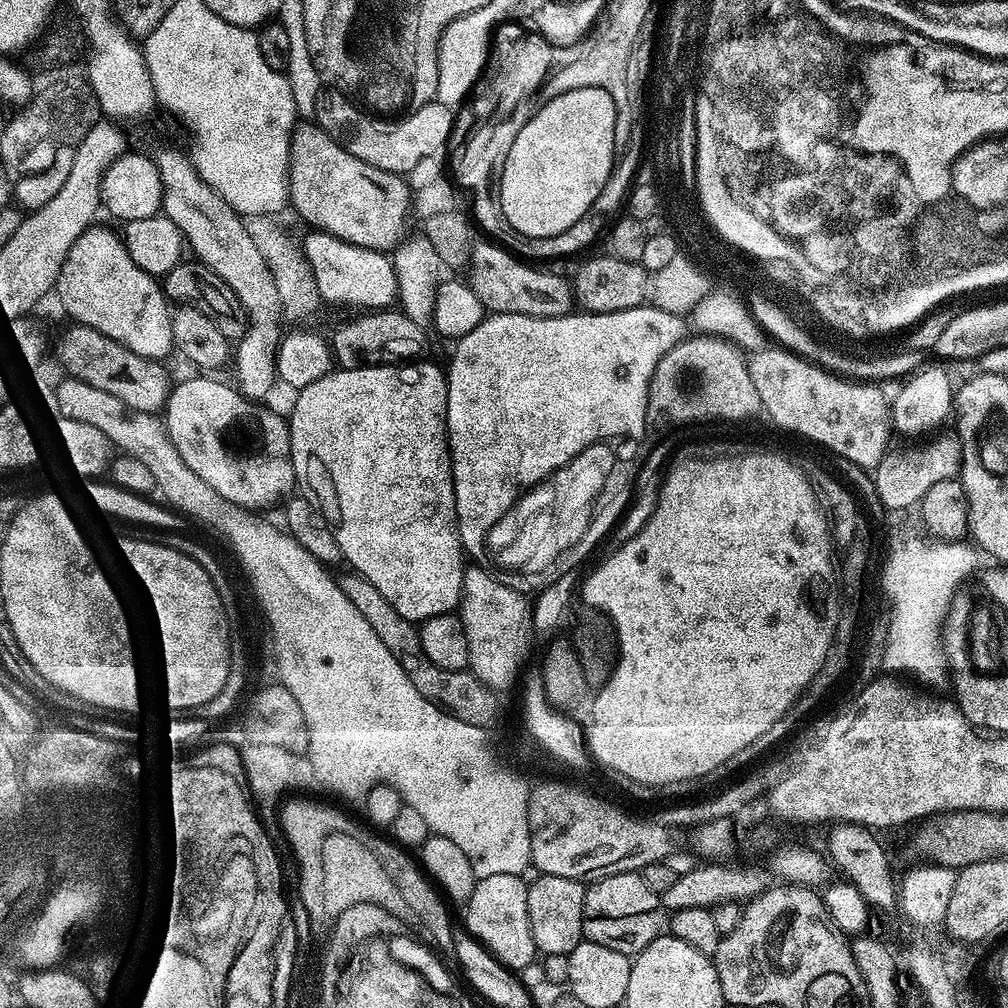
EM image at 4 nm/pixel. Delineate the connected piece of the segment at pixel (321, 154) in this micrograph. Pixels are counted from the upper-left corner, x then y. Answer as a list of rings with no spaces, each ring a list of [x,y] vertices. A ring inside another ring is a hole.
[[[304,122],[292,138],[290,204],[317,229],[354,246],[387,253],[399,248],[408,228],[408,207],[414,192],[403,175],[378,170],[362,158],[354,158],[315,122]]]

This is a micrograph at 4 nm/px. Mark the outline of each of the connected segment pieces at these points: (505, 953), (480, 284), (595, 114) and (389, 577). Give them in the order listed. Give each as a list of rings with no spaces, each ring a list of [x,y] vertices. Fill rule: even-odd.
[[[490,874],[479,877],[474,886],[474,894],[466,901],[468,908],[464,912],[464,924],[468,927],[467,933],[475,937],[497,959],[511,970],[522,970],[526,966],[537,963],[538,949],[530,922],[530,910],[528,909],[529,881],[523,875],[514,874]]]
[[[499,243],[475,245],[470,263],[472,289],[489,313],[509,312],[527,316],[566,316],[574,308],[574,288],[560,276],[543,272],[543,267],[533,266],[513,254]]]
[[[581,86],[576,89],[570,89],[566,93],[560,93],[552,99],[545,99],[543,103],[544,105],[529,120],[525,119],[520,124],[520,140],[516,140],[516,148],[512,148],[512,160],[508,160],[508,172],[504,172],[504,212],[508,212],[506,219],[512,220],[514,230],[523,235],[533,236],[534,238],[546,238],[548,235],[561,234],[585,216],[590,210],[591,204],[598,197],[598,194],[602,192],[607,179],[610,178],[613,163],[616,160],[614,144],[614,99],[610,98],[610,94],[605,89]]]
[[[381,362],[378,364],[370,364],[359,368],[340,368],[327,372],[322,378],[318,378],[318,382],[310,382],[310,386],[299,389],[295,393],[296,405],[292,408],[292,416],[287,417],[288,433],[290,434],[290,446],[292,447],[292,464],[296,468],[296,475],[301,481],[308,483],[307,491],[314,497],[319,509],[335,529],[336,544],[340,548],[340,556],[345,560],[348,559],[347,567],[351,571],[358,572],[365,576],[371,584],[378,590],[380,594],[388,602],[390,606],[394,606],[394,610],[398,610],[398,614],[402,614],[402,618],[413,622],[423,622],[434,618],[438,614],[446,614],[447,612],[456,612],[461,607],[462,597],[464,595],[464,573],[466,571],[466,553],[460,544],[460,534],[456,529],[456,503],[454,502],[454,482],[452,481],[452,455],[448,453],[448,378],[443,367],[440,368],[436,364],[420,364],[424,362],[404,362],[397,366],[392,362]]]

